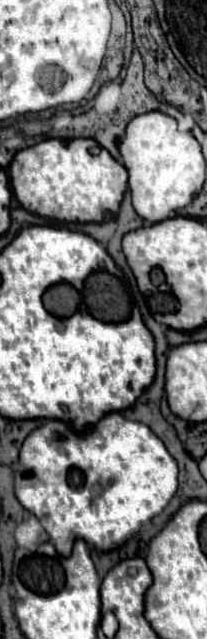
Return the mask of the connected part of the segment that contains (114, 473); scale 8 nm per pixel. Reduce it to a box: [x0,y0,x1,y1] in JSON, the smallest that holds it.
[16,413,178,557]

